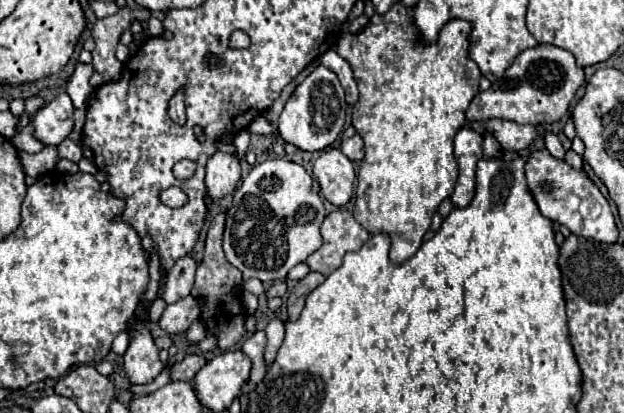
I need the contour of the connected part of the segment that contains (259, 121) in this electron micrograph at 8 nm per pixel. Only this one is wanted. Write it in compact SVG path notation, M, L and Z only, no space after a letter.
M257 116L257 118L249 124L249 132L261 134L261 136L271 136L271 134L275 132L275 124L271 124L265 116Z

